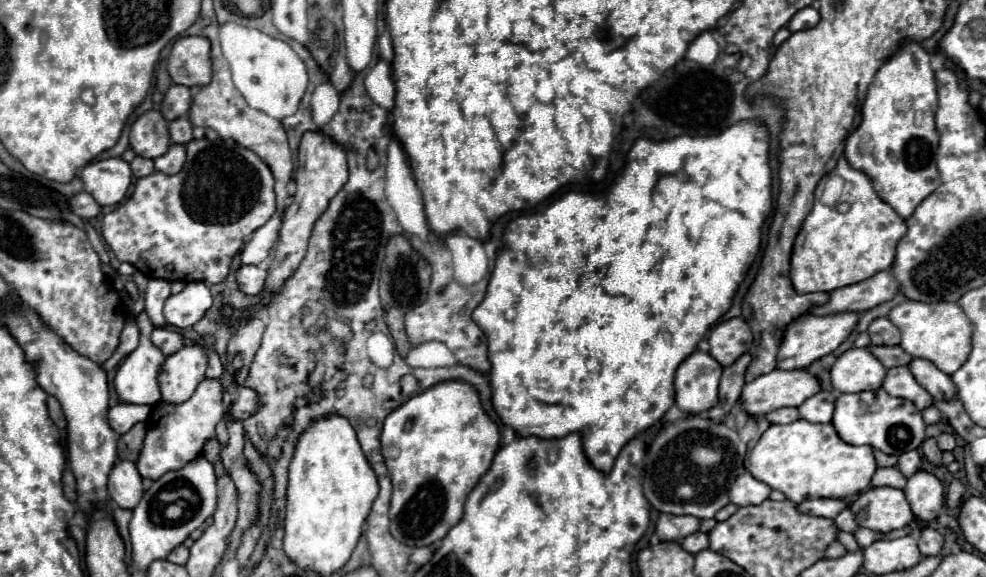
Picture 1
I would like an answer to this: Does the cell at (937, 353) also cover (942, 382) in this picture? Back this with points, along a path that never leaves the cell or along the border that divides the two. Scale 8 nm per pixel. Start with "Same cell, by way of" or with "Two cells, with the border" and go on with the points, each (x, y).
Two cells, with the border (913, 358), (928, 359), (938, 369), (952, 376)

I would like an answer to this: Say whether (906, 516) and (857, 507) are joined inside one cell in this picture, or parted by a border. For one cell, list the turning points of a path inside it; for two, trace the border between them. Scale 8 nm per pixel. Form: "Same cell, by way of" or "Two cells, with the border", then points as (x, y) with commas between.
Same cell, by way of (903, 511), (884, 510), (876, 502), (869, 495)

